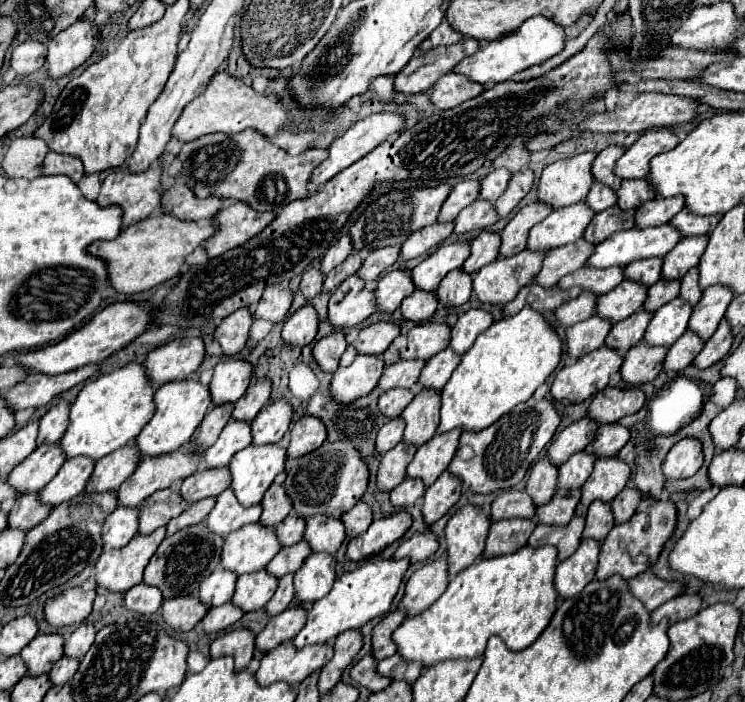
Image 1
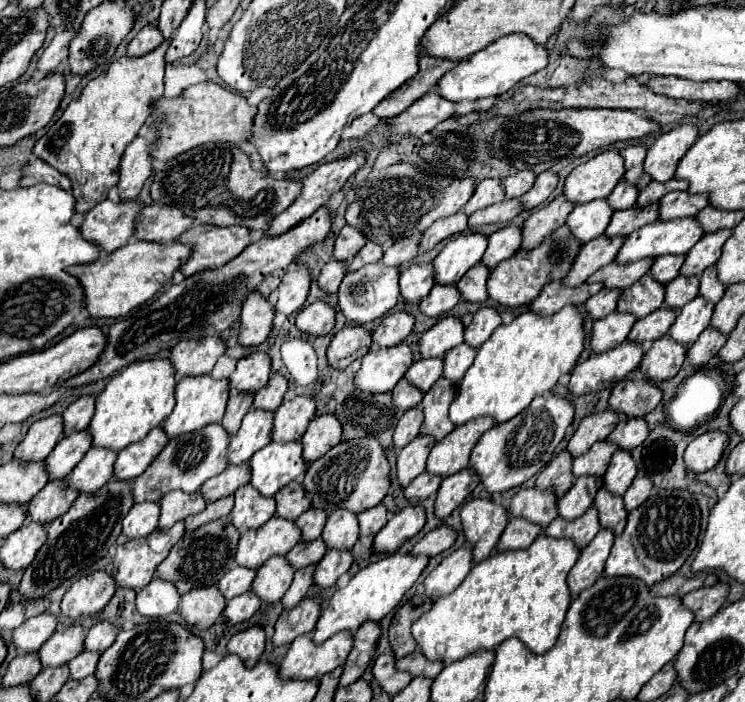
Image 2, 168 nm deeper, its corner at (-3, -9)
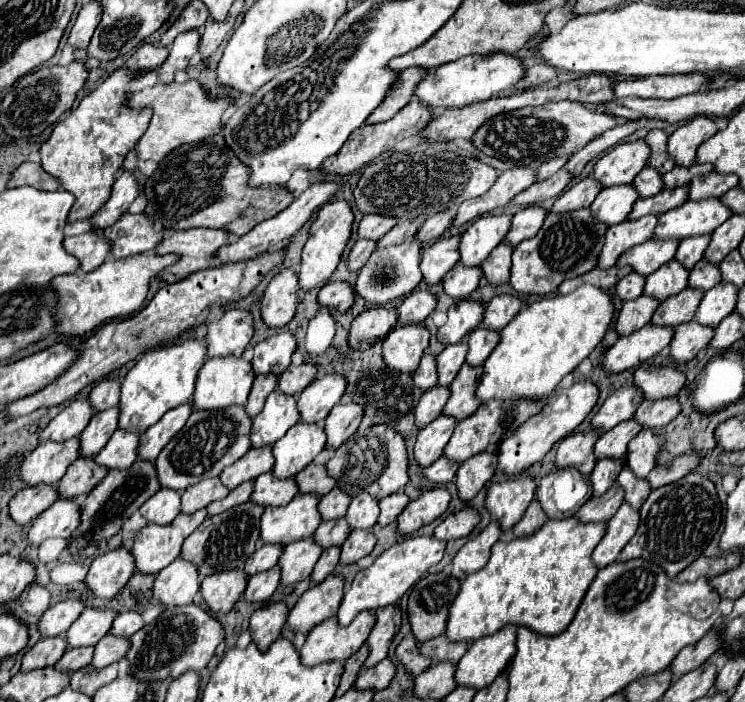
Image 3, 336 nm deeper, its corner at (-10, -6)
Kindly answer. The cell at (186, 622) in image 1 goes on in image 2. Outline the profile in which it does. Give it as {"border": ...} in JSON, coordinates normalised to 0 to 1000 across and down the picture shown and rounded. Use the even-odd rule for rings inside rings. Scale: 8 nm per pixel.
{"border":[[[291,835],[264,838],[243,849],[243,875],[259,897],[281,895],[302,869],[305,855]]]}

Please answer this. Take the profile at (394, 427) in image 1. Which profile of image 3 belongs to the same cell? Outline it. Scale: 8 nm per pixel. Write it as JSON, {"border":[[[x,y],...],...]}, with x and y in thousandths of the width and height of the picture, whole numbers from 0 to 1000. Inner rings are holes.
{"border":[[[580,551],[564,566],[556,583],[556,603],[561,611],[569,611],[593,588],[593,580],[599,577],[601,563],[604,563],[601,551]]]}

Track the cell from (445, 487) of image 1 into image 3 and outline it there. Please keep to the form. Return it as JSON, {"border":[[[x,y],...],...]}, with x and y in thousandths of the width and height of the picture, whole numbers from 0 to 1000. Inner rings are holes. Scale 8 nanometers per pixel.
{"border":[[[642,645],[634,654],[626,654],[612,674],[612,697],[620,714],[631,714],[663,677],[666,671],[666,648],[663,645]]]}

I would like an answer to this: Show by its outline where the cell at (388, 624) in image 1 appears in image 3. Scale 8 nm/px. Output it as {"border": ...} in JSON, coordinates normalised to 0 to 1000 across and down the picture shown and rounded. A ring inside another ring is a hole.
{"border":[[[601,802],[601,811],[596,811],[591,816],[569,819],[553,836],[550,853],[548,853],[548,885],[550,885],[550,893],[553,893],[553,905],[558,907],[561,916],[591,907],[596,902],[601,868],[604,868],[604,862],[607,862],[607,856],[615,845],[615,836],[617,836],[617,830],[609,822],[604,822],[604,802]]]}

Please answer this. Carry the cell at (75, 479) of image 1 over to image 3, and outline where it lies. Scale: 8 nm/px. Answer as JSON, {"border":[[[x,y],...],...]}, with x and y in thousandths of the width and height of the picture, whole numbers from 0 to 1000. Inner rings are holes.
{"border":[[[156,611],[148,628],[140,634],[140,640],[126,648],[126,657],[142,668],[174,668],[174,662],[183,657],[183,637],[185,637],[185,617],[172,617],[164,611]]]}

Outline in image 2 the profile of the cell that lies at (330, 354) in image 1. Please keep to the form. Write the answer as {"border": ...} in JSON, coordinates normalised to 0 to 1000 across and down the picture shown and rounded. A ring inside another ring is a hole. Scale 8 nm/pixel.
{"border":[[[460,464],[444,484],[442,496],[439,496],[439,513],[442,521],[447,524],[466,524],[474,513],[490,507],[501,490],[498,484],[498,470],[493,470],[490,464]]]}

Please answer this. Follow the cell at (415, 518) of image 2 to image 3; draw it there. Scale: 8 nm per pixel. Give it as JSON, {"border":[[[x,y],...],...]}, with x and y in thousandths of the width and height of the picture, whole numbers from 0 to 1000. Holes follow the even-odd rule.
{"border":[[[577,697],[561,711],[550,714],[534,736],[534,756],[540,762],[553,762],[566,748],[577,748],[588,739],[604,717],[604,702],[599,697]]]}

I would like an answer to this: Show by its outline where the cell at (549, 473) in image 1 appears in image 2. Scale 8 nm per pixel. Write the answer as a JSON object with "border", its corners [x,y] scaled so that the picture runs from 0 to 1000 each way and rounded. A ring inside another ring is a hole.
{"border":[[[764,641],[750,644],[734,664],[732,670],[723,675],[721,689],[726,698],[732,695],[742,695],[748,701],[748,707],[756,707],[772,687],[772,678],[766,672],[766,661],[769,661],[769,650],[764,647]]]}

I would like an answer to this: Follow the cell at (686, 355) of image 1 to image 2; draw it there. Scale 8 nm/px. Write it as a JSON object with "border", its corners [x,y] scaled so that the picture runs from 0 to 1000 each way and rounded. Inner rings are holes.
{"border":[[[952,464],[949,470],[941,473],[938,484],[933,490],[925,493],[922,510],[930,521],[944,521],[952,516],[954,507],[960,507],[965,501],[965,496],[976,487],[976,476],[970,476],[968,470]]]}

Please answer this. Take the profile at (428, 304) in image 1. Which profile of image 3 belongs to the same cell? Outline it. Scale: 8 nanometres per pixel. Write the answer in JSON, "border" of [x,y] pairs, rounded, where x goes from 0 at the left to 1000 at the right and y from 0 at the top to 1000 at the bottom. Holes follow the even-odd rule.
{"border":[[[615,375],[604,389],[601,395],[596,395],[596,415],[599,420],[604,420],[607,426],[617,429],[617,426],[626,426],[644,403],[647,397],[647,389],[644,389],[644,380],[626,380],[620,375]]]}

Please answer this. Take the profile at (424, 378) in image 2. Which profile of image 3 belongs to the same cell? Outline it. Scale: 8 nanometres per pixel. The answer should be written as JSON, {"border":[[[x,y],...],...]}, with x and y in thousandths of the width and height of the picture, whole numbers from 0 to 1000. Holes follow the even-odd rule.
{"border":[[[620,486],[617,491],[601,491],[593,503],[585,506],[585,528],[588,528],[588,548],[604,548],[623,517],[628,491]]]}

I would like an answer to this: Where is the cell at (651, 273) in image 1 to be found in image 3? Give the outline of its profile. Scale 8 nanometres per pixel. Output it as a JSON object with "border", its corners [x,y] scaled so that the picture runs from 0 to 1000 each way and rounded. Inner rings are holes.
{"border":[[[940,335],[940,338],[923,338],[918,343],[913,343],[910,358],[905,363],[907,372],[913,372],[918,377],[918,383],[929,383],[945,363],[945,355],[953,346],[953,335]]]}

